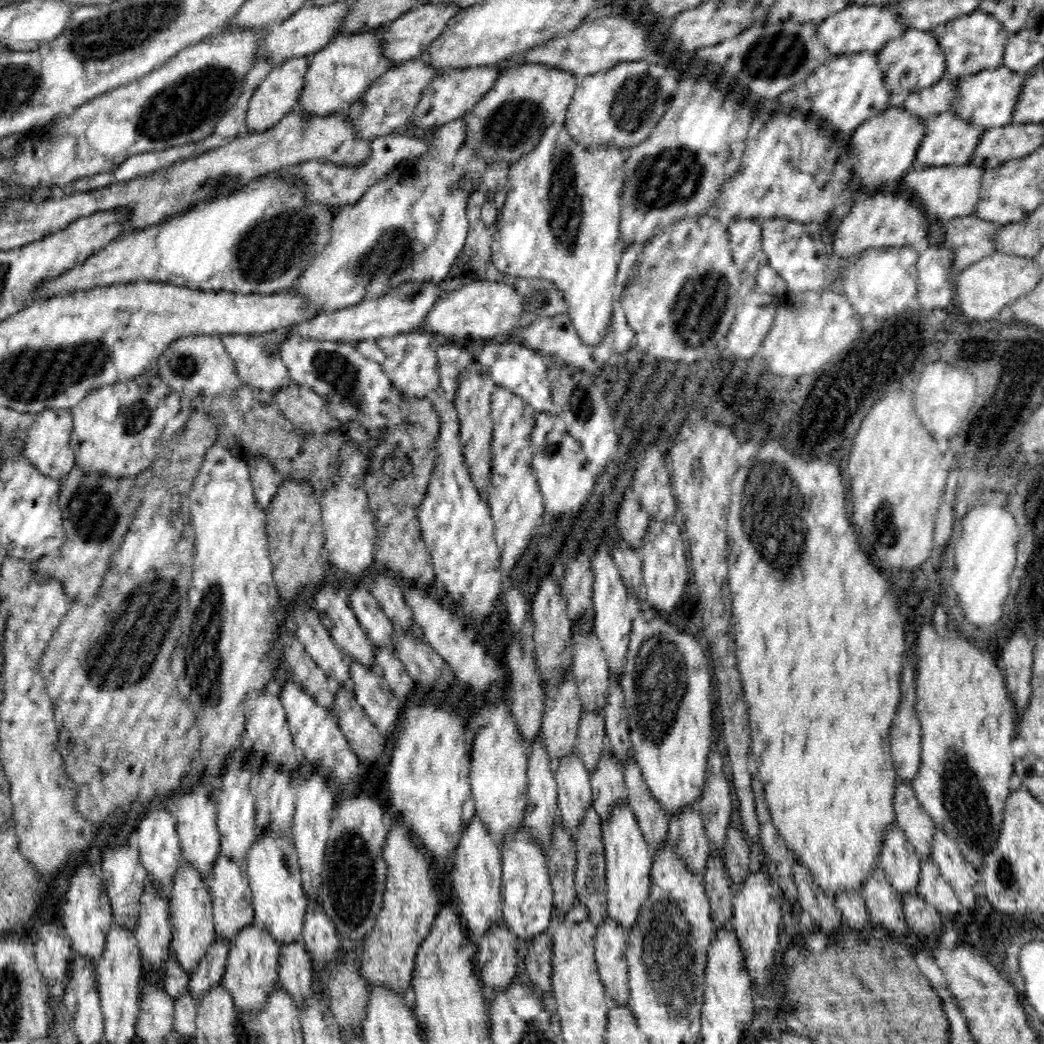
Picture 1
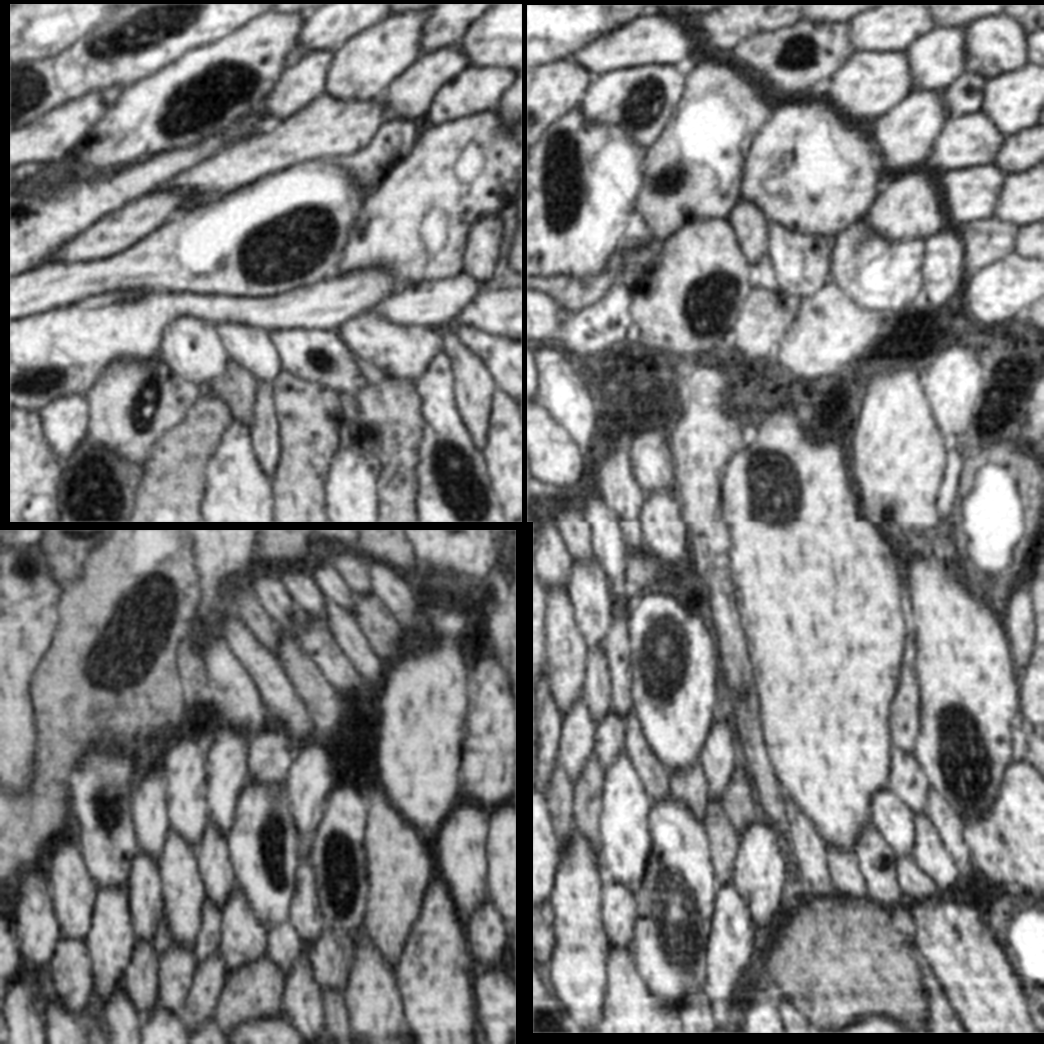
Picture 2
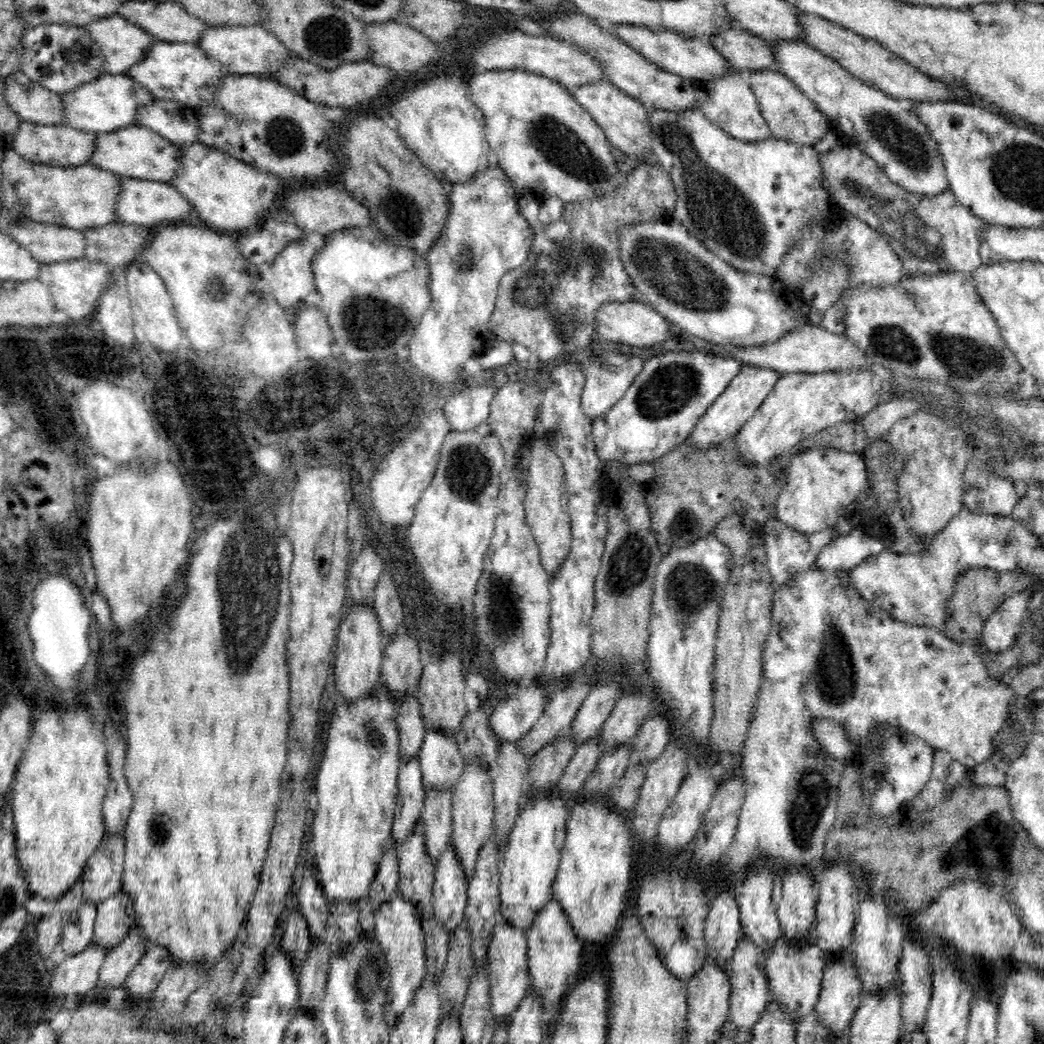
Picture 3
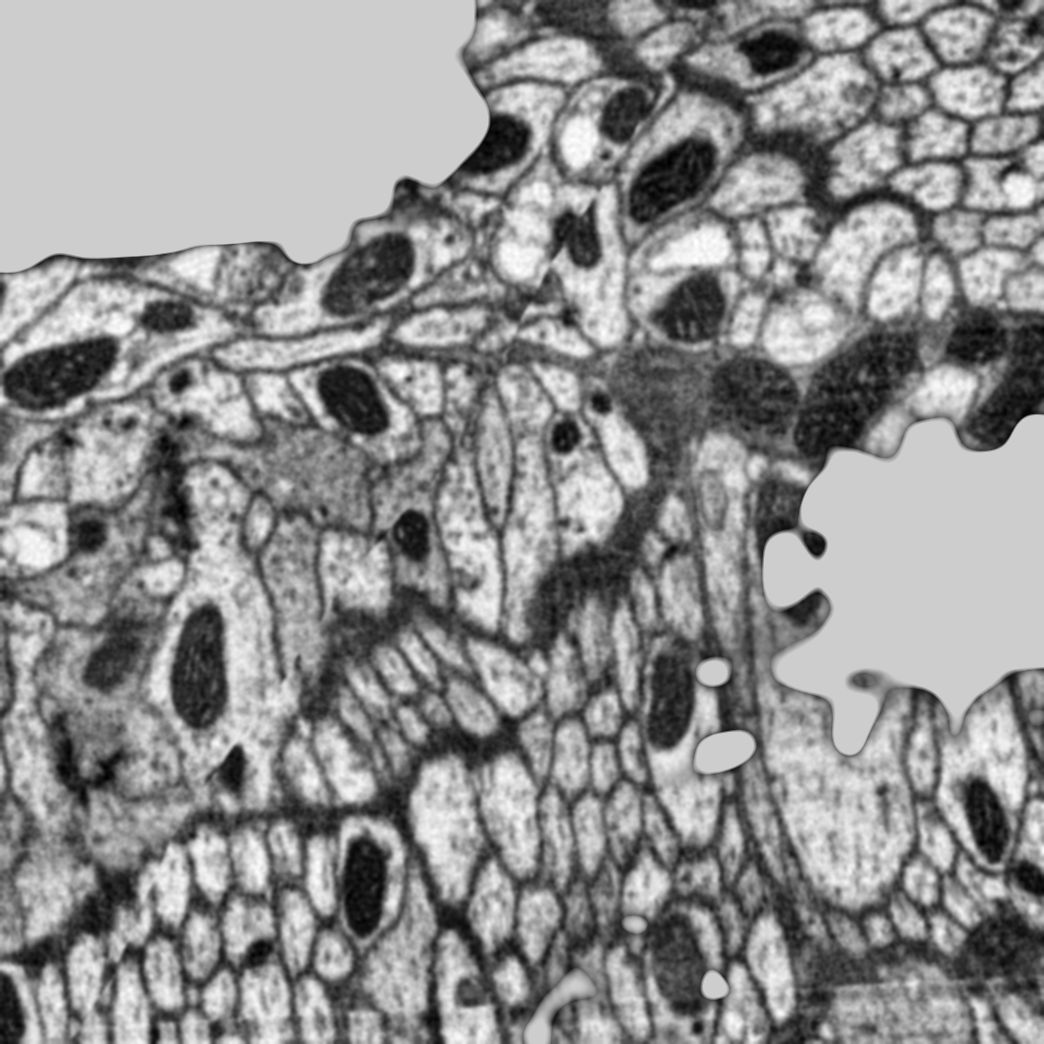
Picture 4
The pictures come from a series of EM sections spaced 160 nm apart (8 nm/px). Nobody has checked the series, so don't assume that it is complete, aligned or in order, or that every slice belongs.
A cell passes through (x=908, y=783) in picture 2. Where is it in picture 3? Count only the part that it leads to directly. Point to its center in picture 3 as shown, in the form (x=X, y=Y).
(x=101, y=878)

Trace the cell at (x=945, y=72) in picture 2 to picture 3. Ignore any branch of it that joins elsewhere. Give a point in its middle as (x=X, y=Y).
(x=182, y=72)

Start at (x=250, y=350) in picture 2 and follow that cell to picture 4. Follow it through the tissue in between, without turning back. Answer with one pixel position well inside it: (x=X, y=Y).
(x=270, y=392)

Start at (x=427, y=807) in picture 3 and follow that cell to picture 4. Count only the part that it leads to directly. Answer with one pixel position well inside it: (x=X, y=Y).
(x=606, y=770)

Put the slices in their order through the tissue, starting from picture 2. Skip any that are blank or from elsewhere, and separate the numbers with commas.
2, 1, 4, 3

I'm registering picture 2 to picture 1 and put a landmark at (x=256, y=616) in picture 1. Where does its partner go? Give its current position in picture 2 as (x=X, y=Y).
(x=250, y=624)

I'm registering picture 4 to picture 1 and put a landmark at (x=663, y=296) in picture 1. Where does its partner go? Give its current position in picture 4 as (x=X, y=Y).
(x=670, y=286)

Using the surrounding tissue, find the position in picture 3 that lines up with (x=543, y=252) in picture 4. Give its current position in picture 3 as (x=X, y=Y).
(x=493, y=242)

